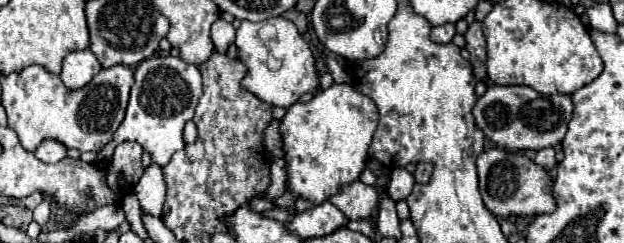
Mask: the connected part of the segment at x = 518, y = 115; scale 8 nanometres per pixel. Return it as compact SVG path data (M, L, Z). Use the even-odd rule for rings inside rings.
M489 85L485 95L479 97L473 107L475 125L485 133L489 141L509 151L521 151L521 149L541 151L545 147L555 147L565 137L571 113L573 113L573 103L569 95L543 97L535 89L529 89L527 85L513 85L513 87Z

